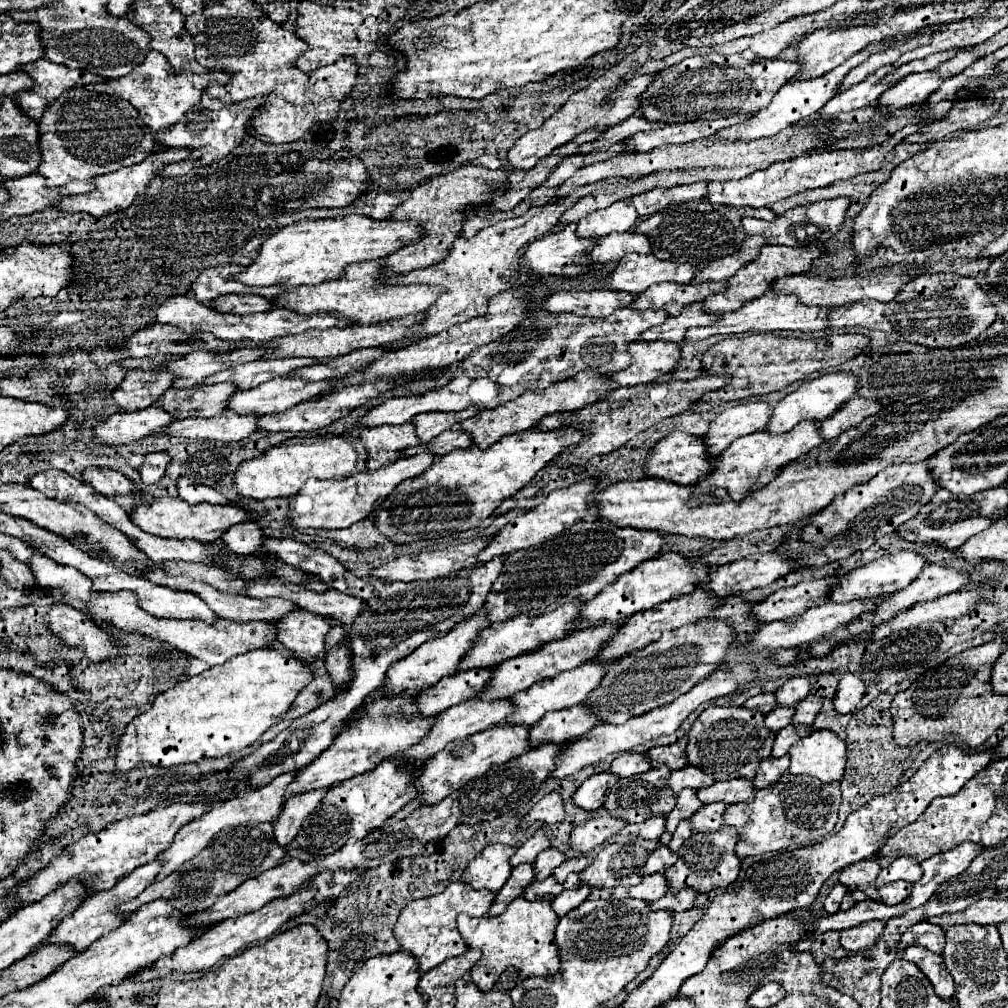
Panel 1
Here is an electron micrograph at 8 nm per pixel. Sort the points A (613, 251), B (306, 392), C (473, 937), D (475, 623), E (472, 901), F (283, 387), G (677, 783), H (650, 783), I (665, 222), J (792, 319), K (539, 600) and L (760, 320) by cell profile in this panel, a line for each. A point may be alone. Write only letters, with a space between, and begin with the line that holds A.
A
B F
C
D
E
G
H
I
J L
K

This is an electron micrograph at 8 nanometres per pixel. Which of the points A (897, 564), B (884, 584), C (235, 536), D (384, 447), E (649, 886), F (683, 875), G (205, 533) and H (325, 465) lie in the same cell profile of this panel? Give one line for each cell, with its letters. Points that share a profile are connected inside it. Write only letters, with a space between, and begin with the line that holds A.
A B
C
D
E
F
G
H

